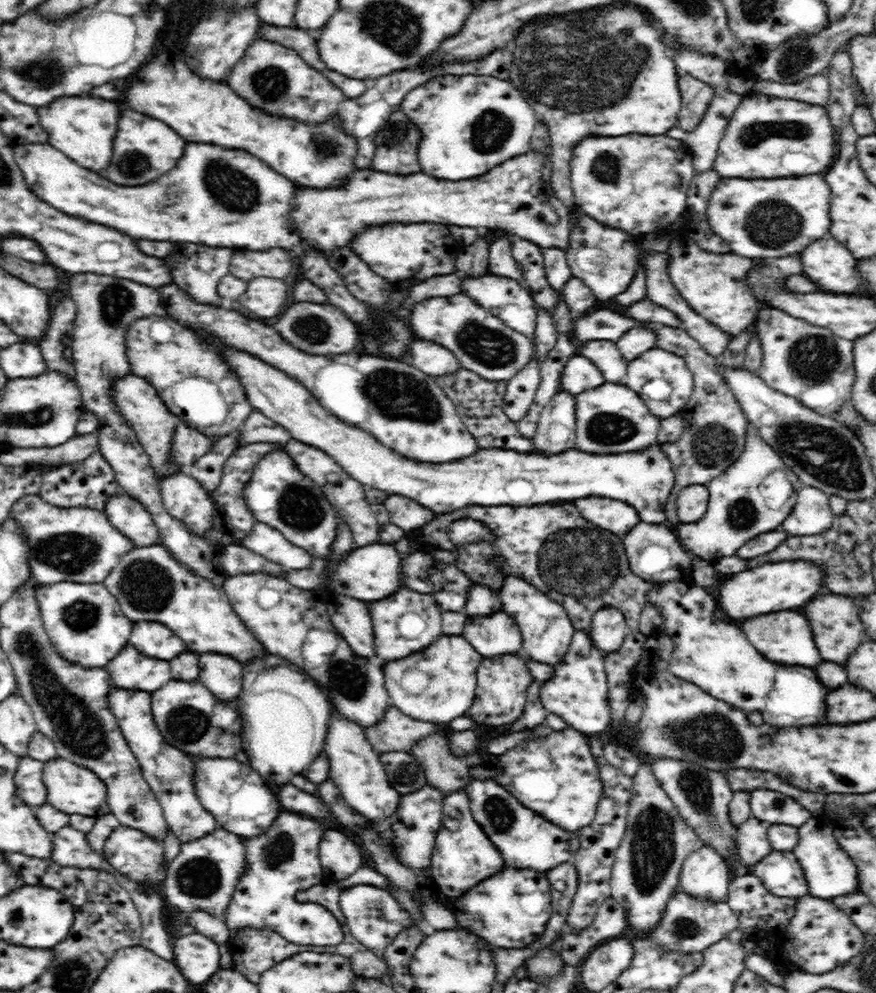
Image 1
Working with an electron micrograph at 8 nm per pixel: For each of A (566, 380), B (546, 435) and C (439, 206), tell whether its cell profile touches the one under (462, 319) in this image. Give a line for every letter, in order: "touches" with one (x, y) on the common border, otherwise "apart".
A: apart
B: apart
C: apart

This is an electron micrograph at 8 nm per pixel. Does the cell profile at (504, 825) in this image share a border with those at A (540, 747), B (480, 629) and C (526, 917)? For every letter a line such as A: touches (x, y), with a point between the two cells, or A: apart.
A: touches (524, 803)
B: apart
C: touches (524, 868)

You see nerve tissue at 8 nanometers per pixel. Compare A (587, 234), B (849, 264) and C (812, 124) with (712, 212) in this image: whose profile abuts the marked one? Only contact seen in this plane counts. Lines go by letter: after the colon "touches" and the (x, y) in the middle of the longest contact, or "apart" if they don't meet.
A: apart
B: touches (813, 241)
C: touches (771, 178)

